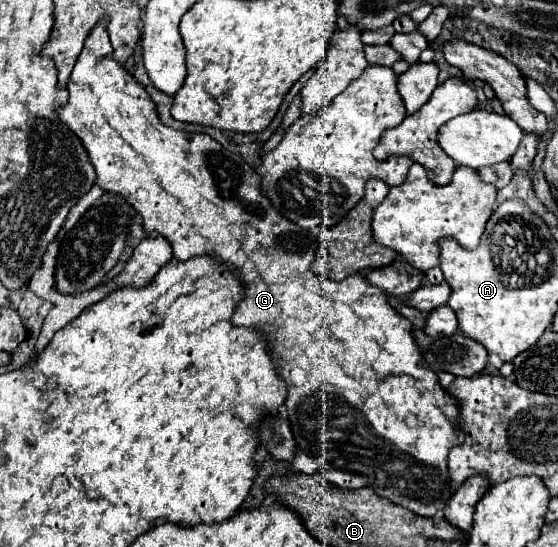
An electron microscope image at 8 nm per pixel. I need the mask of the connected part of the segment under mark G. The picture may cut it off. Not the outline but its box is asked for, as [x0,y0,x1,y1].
[56,17,462,519]

